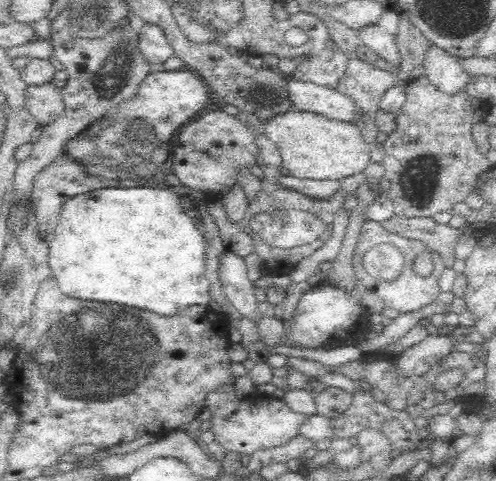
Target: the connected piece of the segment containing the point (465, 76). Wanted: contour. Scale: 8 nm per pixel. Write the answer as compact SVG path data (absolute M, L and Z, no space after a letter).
M435 47L425 59L425 76L441 93L450 96L466 93L465 87L471 81L471 75L459 60L439 47Z

